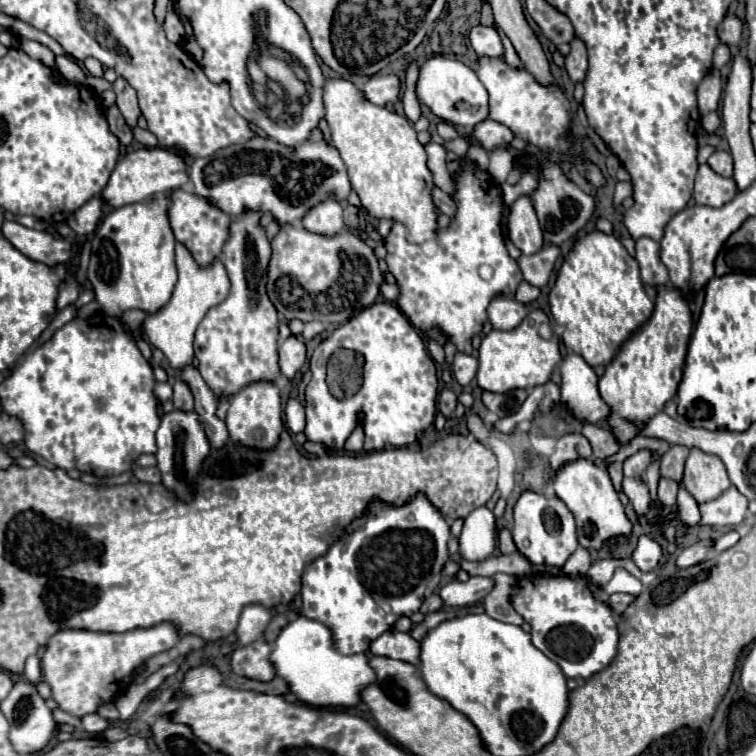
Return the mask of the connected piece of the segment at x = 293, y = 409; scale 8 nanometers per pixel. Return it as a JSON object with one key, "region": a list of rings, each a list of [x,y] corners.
{"region":[[[289,399],[285,407],[285,423],[291,433],[301,433],[305,429],[305,409],[297,399]]]}

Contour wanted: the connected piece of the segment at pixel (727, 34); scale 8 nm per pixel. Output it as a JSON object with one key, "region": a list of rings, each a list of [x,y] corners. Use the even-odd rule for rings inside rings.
{"region":[[[727,15],[723,19],[723,23],[717,27],[717,33],[719,33],[719,39],[721,43],[725,45],[737,45],[741,41],[741,33],[743,33],[743,23],[737,15]]]}

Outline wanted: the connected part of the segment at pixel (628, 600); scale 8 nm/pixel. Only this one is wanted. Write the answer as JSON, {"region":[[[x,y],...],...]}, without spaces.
{"region":[[[615,593],[615,595],[611,595],[609,605],[611,605],[611,609],[613,609],[615,613],[623,613],[633,601],[635,601],[635,597],[629,595],[629,593]]]}

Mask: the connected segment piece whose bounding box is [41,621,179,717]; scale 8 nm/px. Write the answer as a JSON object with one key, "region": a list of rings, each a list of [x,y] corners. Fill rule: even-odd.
{"region":[[[159,623],[149,629],[135,629],[127,633],[93,633],[93,631],[59,631],[51,637],[41,657],[43,679],[53,691],[59,709],[83,717],[95,713],[101,703],[113,701],[133,677],[133,671],[149,657],[167,651],[179,643],[179,627],[175,623]]]}

